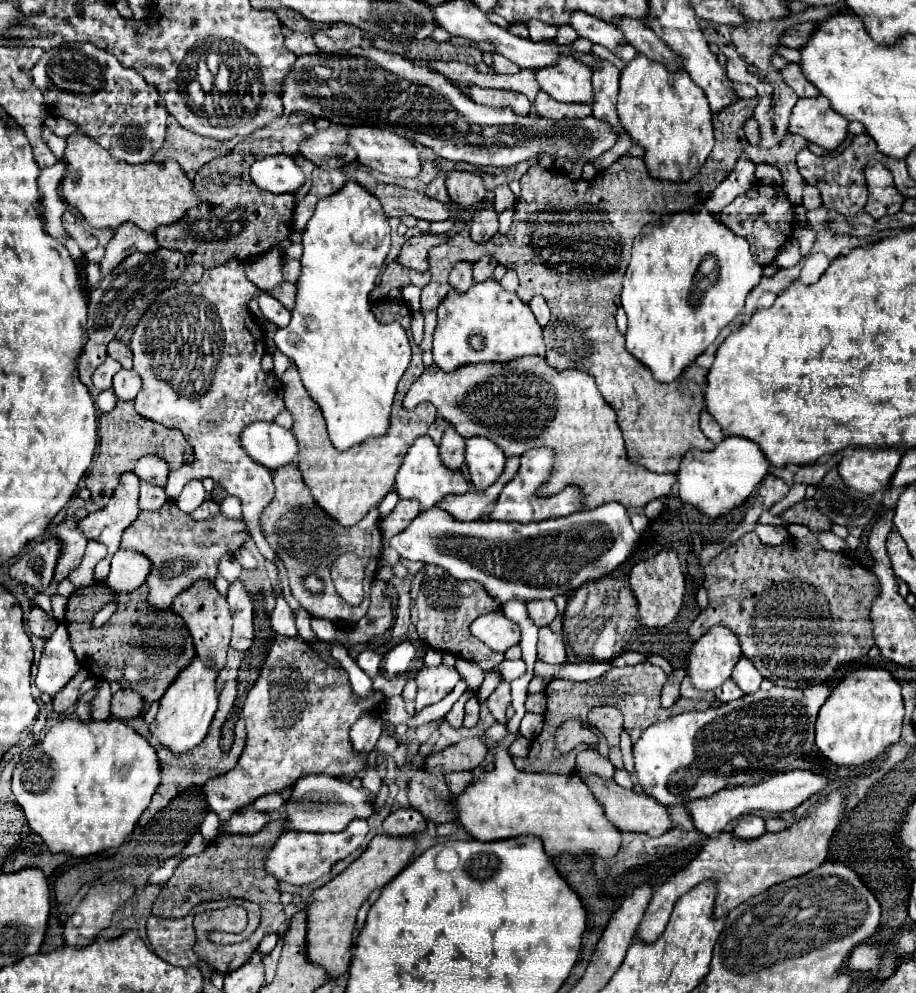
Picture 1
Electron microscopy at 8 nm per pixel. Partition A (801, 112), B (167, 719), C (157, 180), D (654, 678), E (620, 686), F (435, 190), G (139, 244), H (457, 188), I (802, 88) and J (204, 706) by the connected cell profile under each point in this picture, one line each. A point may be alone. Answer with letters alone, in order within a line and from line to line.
A
B J
C
D E
F
G
H
I

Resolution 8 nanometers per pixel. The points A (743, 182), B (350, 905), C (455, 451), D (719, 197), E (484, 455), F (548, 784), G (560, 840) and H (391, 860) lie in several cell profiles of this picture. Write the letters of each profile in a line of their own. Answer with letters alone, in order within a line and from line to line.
A D
B H
C
E
F G

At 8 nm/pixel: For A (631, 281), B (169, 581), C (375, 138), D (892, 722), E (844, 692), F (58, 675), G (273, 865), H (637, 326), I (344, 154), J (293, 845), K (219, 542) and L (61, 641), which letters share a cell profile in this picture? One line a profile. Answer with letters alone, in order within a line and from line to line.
A H
B K
C
D E
F L
G J
I

